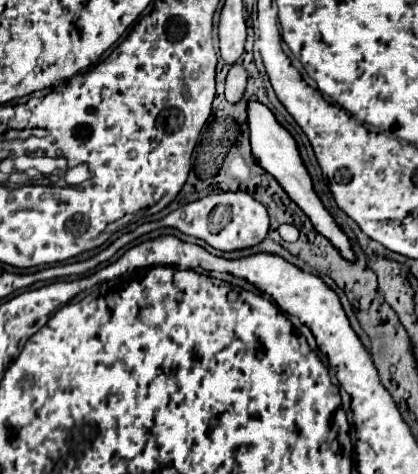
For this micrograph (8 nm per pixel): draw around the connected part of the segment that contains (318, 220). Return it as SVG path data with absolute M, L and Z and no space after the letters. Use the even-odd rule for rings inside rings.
M250 99L248 101L248 127L250 127L250 143L252 143L252 155L254 159L260 163L262 169L266 169L270 175L276 177L276 181L284 187L284 191L290 195L290 199L310 217L310 221L314 223L316 231L322 233L324 237L328 237L332 241L332 245L342 253L342 257L346 257L348 261L354 259L354 253L350 249L350 241L348 237L342 233L342 229L334 223L334 219L330 217L330 213L324 209L322 201L318 199L318 195L314 193L312 189L312 179L300 159L300 153L298 153L298 147L296 147L296 141L294 137L276 121L274 113L262 105L260 101L256 99Z

